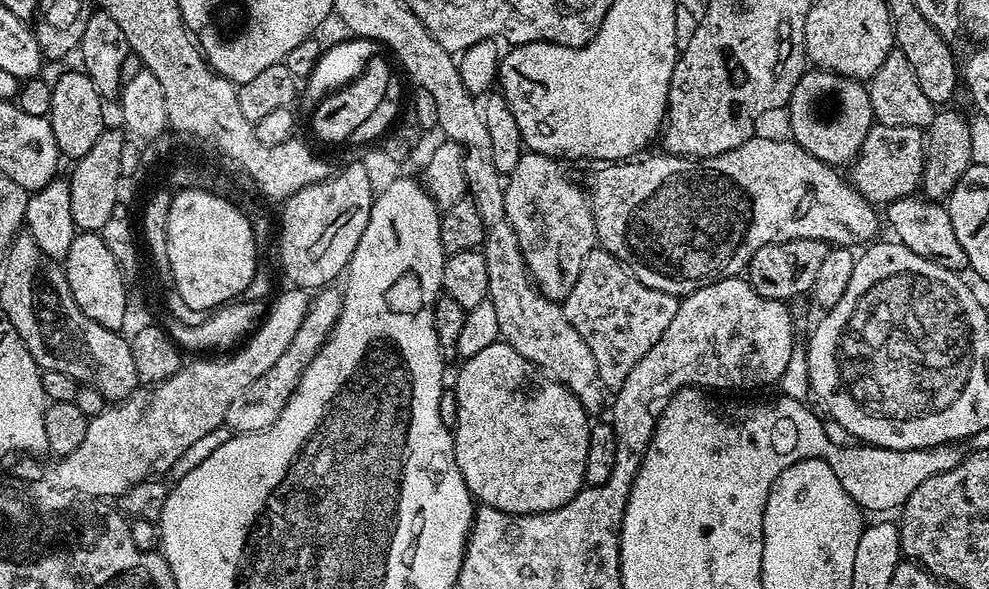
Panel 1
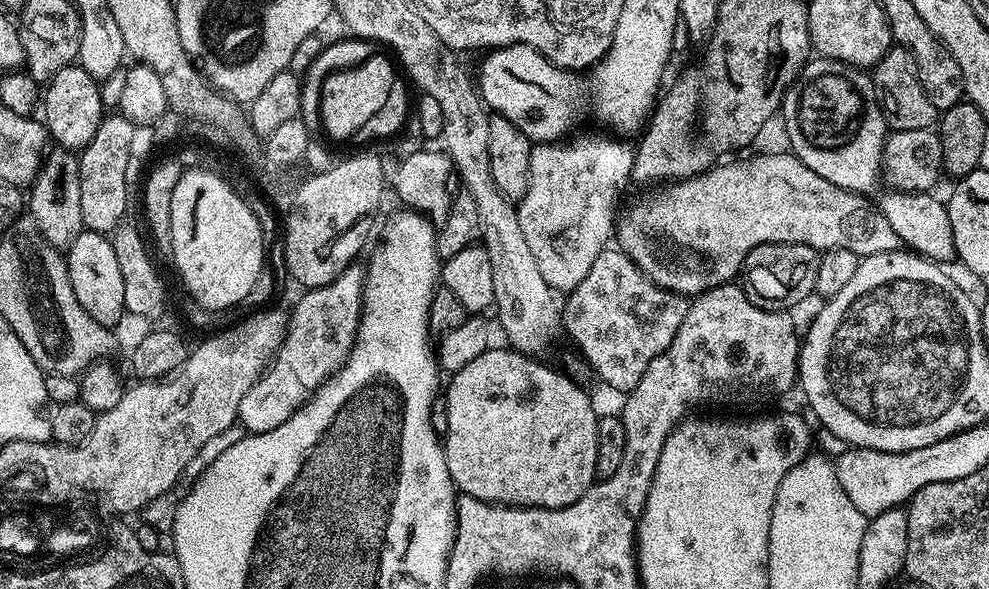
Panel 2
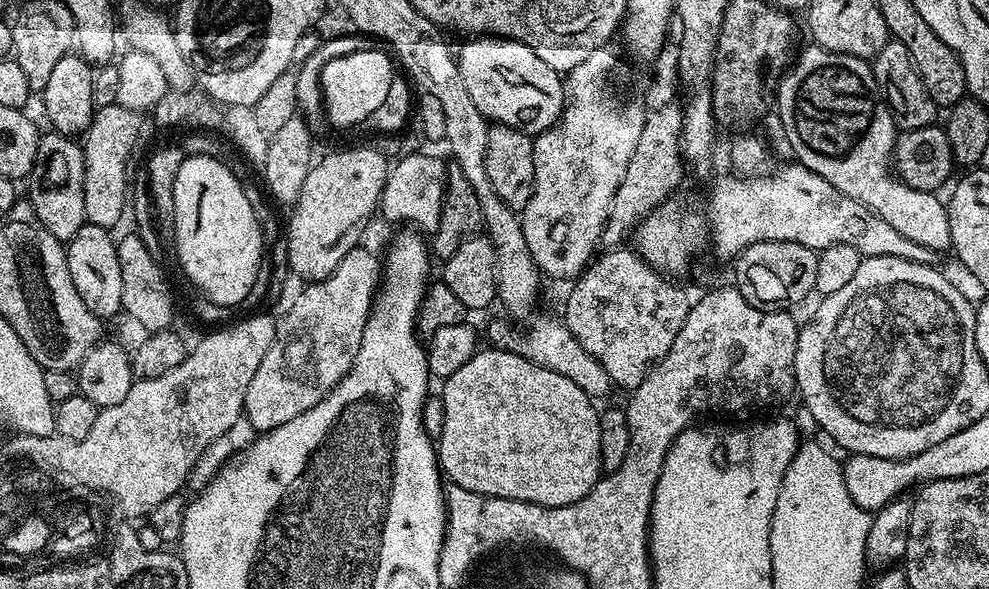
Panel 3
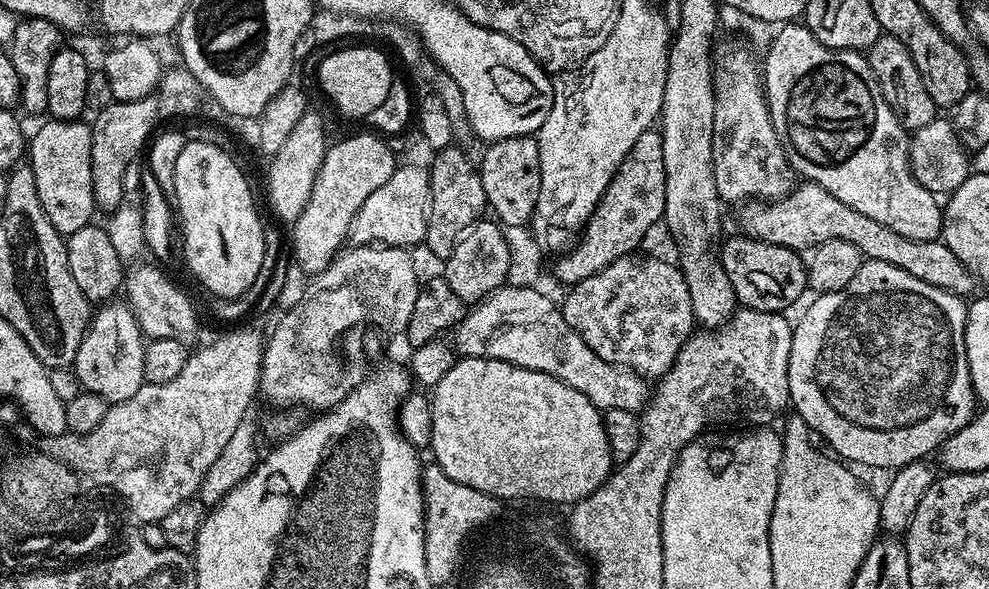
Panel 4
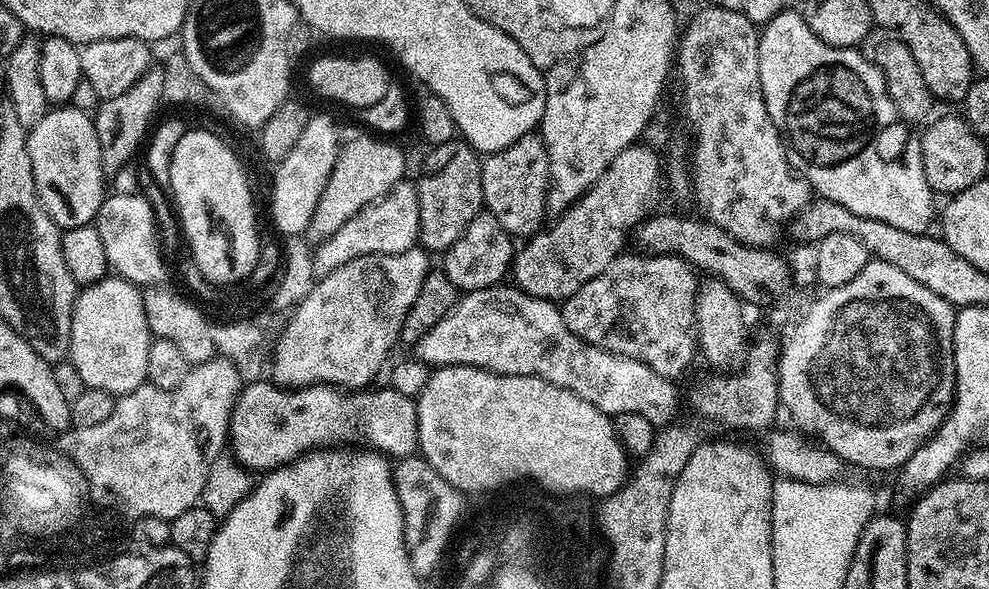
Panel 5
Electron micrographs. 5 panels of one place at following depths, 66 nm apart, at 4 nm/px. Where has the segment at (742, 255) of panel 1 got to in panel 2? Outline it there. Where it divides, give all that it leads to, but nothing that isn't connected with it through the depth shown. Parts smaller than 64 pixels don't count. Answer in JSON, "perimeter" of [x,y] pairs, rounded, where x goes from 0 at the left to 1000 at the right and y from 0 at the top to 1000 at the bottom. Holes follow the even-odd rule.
{"perimeter":[[[794,255],[794,258],[777,258],[774,265],[760,265],[757,272],[740,272],[737,278],[725,275],[714,287],[713,292],[707,292],[705,299],[684,302],[672,312],[675,314],[672,319],[665,321],[660,333],[655,333],[652,340],[637,348],[628,367],[626,362],[621,380],[621,407],[627,426],[636,435],[661,480],[670,489],[676,489],[679,496],[686,496],[693,506],[703,506],[709,496],[717,496],[728,482],[743,477],[749,467],[752,440],[758,431],[758,424],[762,424],[767,414],[815,414],[826,424],[858,421],[863,424],[863,431],[868,431],[871,438],[883,435],[888,428],[904,428],[911,419],[908,397],[904,397],[904,384],[900,384],[900,377],[896,377],[893,360],[885,345],[881,346],[874,333],[865,333],[860,317],[849,319],[843,307],[837,306],[831,295],[824,292],[823,287],[813,278],[808,267],[797,255]]]}

